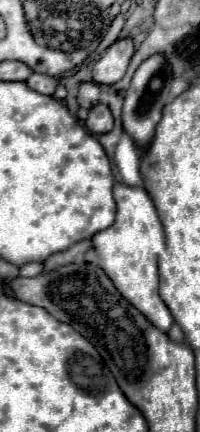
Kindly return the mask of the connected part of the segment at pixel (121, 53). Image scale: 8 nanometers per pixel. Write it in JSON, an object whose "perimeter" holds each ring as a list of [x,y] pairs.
{"perimeter":[[[118,38],[94,62],[94,68],[92,68],[94,82],[96,84],[116,84],[118,80],[122,80],[132,54],[134,54],[134,40],[132,38]]]}

